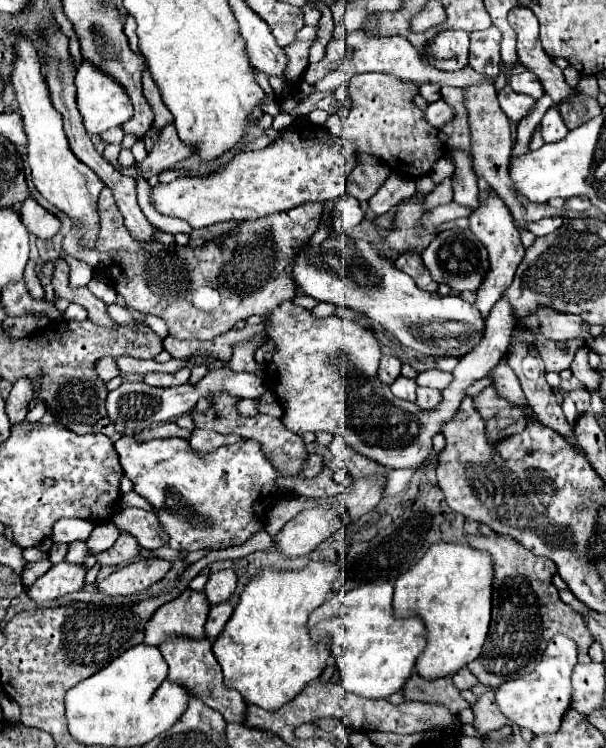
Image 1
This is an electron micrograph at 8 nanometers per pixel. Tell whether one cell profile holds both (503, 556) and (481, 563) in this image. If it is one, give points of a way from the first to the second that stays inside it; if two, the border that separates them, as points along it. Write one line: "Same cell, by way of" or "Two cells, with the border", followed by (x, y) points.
Two cells, with the border (465, 541), (470, 543), (472, 548), (488, 552), (495, 566), (491, 624), (489, 625), (489, 632), (485, 643)

